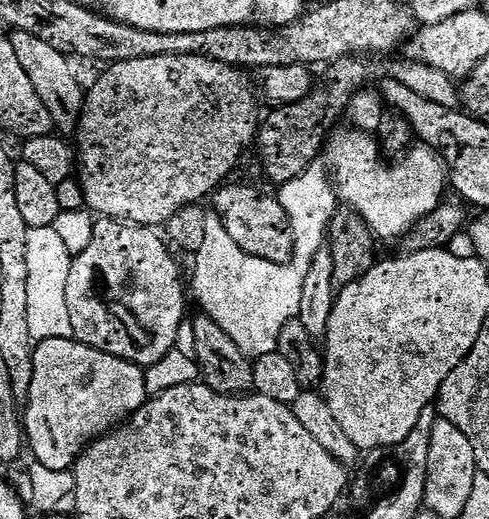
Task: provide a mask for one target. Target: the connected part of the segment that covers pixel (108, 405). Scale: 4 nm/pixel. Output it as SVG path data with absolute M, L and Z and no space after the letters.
M69 337L40 341L35 346L35 354L33 355L33 383L29 387L29 395L25 402L25 441L29 446L29 453L31 449L32 455L35 456L34 460L53 471L68 471L79 460L79 456L83 454L87 446L91 445L94 441L98 441L99 438L107 436L116 427L122 425L128 417L132 417L140 407L147 404L148 400L147 375L144 366L134 365L125 359L117 359L117 355L109 355L105 351L97 351L93 347L82 345L81 342Z

